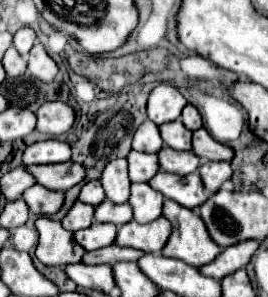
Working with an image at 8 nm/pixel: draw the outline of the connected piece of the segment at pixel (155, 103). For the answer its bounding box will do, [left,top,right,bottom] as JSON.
[147,84,187,126]

